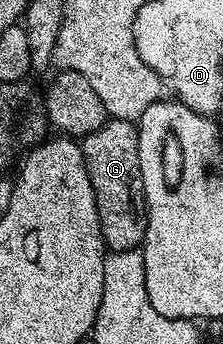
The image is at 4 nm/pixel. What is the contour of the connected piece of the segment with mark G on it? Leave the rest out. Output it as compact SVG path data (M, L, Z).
M108 119L87 137L81 138L82 154L96 195L102 240L110 253L128 251L141 246L146 238L146 196L140 175L138 126L132 121Z

